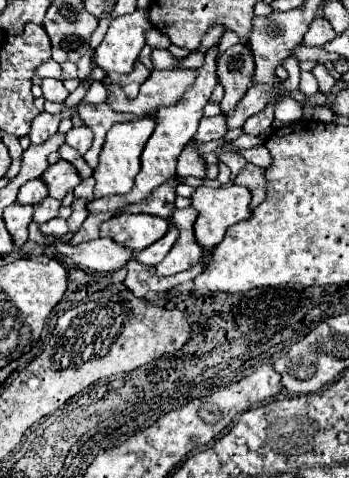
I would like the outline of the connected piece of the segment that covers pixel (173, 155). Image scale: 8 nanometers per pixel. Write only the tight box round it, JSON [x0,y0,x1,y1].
[87,47,217,215]

